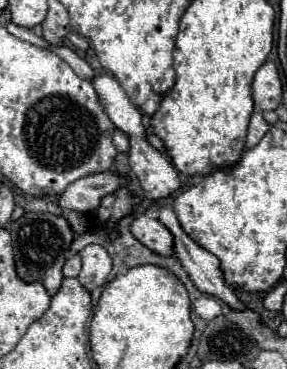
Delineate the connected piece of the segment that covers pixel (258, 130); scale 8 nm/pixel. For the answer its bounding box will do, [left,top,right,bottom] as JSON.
[245,111,269,149]

